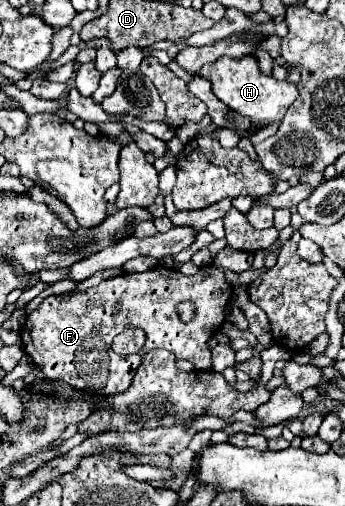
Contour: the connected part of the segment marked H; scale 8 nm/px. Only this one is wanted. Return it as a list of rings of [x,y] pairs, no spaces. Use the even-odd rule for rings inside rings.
[[[251,55],[239,57],[239,59],[229,59],[221,57],[215,63],[205,65],[199,71],[201,77],[209,79],[213,85],[213,93],[217,99],[221,99],[229,109],[237,111],[243,117],[249,117],[253,129],[263,129],[275,121],[281,121],[285,111],[293,105],[297,99],[297,87],[287,83],[287,81],[277,81],[275,77],[267,77],[259,71],[257,59]]]

